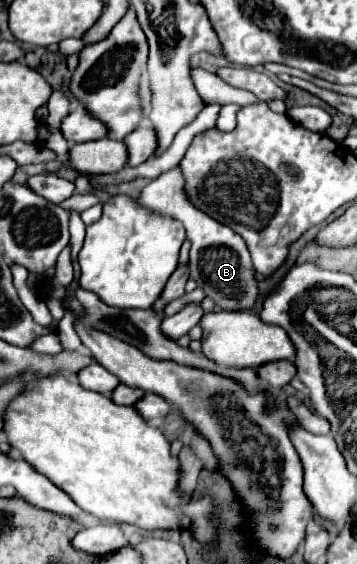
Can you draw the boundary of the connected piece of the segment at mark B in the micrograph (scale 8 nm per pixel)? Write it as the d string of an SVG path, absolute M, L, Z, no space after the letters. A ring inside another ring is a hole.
M177 165L175 169L153 179L143 189L143 193L139 195L137 201L159 213L171 215L173 219L179 219L183 223L183 227L187 231L187 239L191 241L191 255L189 255L191 279L195 279L197 285L201 289L205 289L207 297L215 299L215 303L221 305L223 309L231 309L231 311L249 309L257 301L259 291L257 291L257 281L253 277L253 263L251 263L245 241L235 231L231 231L229 227L211 219L205 211L195 207L189 201L183 181L185 181L185 177L181 173L181 167ZM205 251L209 251L209 253L213 251L213 255L205 255Z

